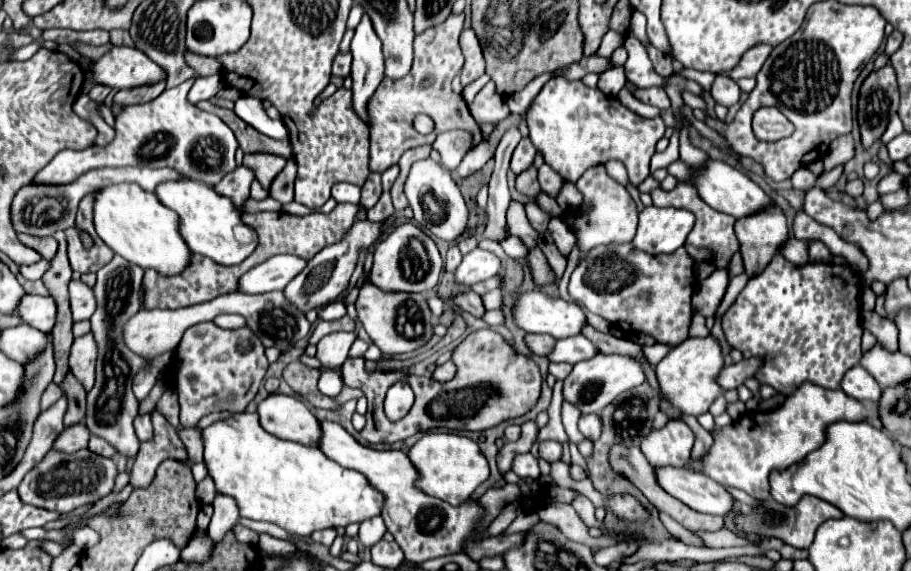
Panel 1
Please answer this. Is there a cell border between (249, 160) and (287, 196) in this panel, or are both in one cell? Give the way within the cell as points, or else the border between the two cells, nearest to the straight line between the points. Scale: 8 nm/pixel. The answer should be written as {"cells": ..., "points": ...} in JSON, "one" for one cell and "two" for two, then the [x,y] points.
{"cells":"two","points":[[269,191],[270,186],[274,181],[274,178],[278,176],[278,174],[282,173],[282,170],[286,167],[287,161]]}

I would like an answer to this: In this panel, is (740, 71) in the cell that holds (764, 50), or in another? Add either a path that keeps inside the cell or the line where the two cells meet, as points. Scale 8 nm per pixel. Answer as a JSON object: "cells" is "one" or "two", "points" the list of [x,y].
{"cells":"one","points":[[755,63]]}

